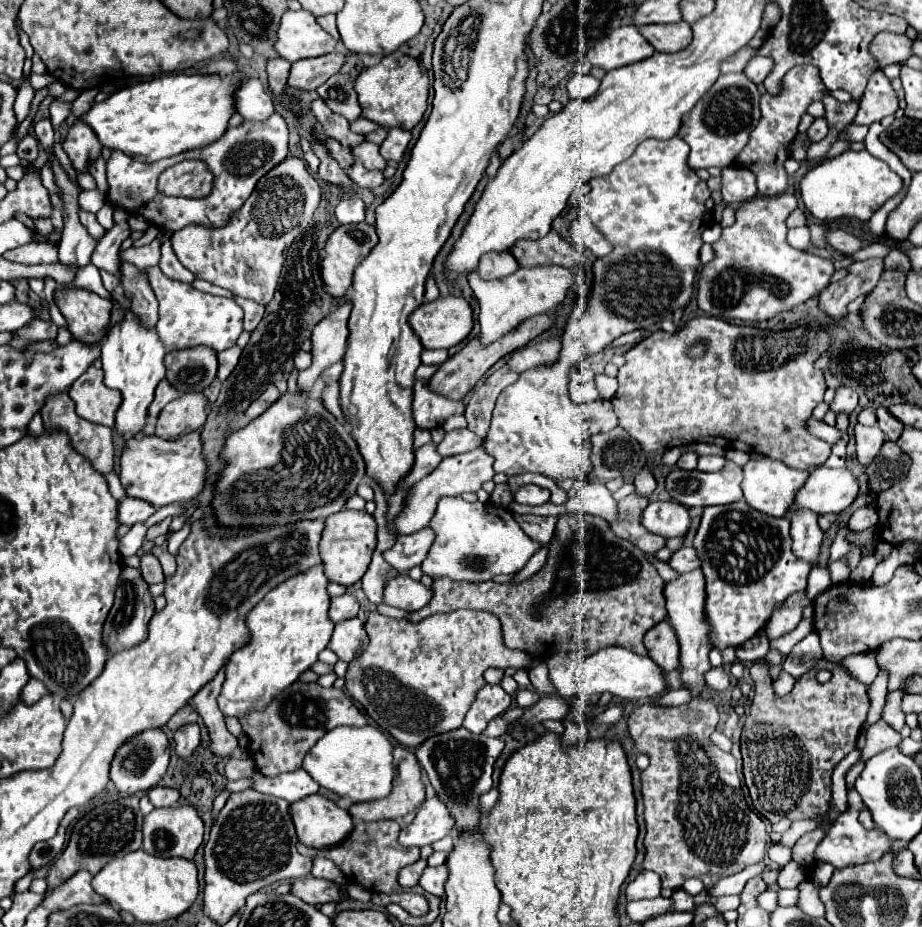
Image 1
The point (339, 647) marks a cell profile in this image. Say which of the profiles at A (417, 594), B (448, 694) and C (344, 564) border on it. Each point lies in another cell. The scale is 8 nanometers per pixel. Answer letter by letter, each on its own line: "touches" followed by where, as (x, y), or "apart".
A: apart
B: touches (366, 645)
C: apart

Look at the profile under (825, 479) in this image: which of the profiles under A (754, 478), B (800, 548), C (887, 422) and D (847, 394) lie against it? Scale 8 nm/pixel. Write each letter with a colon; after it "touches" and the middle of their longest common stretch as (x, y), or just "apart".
A: touches (798, 491)
B: touches (805, 508)
C: apart
D: apart

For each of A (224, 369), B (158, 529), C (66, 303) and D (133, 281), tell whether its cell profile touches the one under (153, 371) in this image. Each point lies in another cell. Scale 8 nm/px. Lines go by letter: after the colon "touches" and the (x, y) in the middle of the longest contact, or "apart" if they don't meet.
A: apart
B: apart
C: touches (105, 333)
D: touches (140, 319)

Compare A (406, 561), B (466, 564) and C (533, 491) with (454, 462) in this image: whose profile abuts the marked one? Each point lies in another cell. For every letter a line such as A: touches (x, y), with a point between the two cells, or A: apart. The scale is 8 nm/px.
A: touches (414, 531)
B: touches (438, 502)
C: apart

